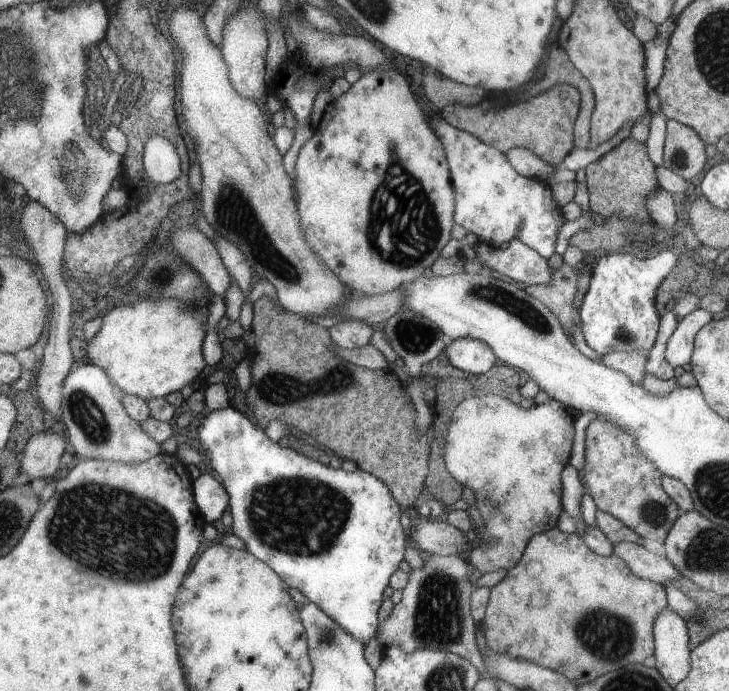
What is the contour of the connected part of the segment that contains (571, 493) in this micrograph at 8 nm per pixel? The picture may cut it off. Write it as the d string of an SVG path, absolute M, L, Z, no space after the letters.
M566 465L562 470L562 504L563 510L566 510L570 516L577 520L576 534L582 536L585 528L588 526L582 519L582 512L580 511L580 501L584 493L584 484L578 477L578 471L572 465Z

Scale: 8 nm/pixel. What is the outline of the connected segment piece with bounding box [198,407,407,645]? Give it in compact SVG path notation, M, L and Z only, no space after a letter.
M226 407L215 411L206 412L206 419L199 426L199 441L201 442L206 456L210 458L210 466L214 472L218 472L220 480L223 480L223 485L227 489L228 496L231 497L230 507L228 508L233 516L231 534L238 536L244 540L245 548L249 553L252 553L256 558L264 561L264 564L275 569L289 587L300 590L310 603L316 603L326 614L330 615L350 636L353 636L363 645L367 645L370 638L376 636L378 630L378 608L381 607L382 598L384 598L384 588L388 586L390 576L398 570L398 564L404 559L406 554L406 536L400 524L400 508L398 502L394 502L395 497L392 496L391 489L388 488L384 481L379 477L375 477L362 469L356 469L354 472L344 471L343 469L334 470L329 466L324 466L316 460L310 460L290 448L278 446L277 442L272 442L265 429L260 428L256 423L253 423L246 415L238 409Z

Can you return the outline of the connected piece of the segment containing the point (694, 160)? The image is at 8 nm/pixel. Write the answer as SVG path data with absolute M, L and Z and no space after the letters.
M668 120L663 166L687 183L694 182L706 164L706 146L692 127Z

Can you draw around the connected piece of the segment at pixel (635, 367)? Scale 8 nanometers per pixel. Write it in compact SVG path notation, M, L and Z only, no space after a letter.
M624 351L609 352L600 357L596 362L605 367L623 372L636 385L642 384L646 374L647 356L650 351L634 351L627 353Z

